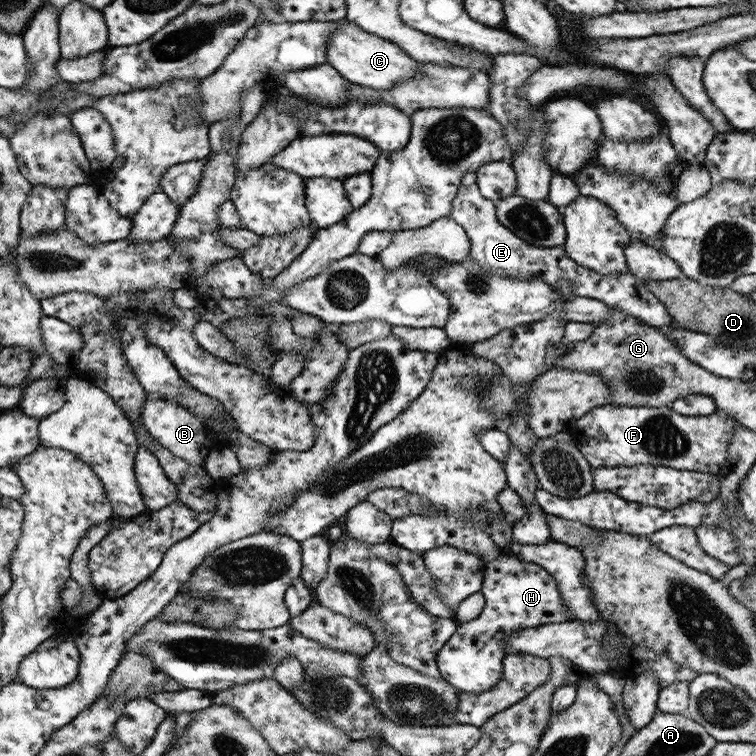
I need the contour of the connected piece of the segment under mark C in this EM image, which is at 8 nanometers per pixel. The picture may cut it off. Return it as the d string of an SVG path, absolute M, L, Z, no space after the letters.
M350 21L339 24L331 33L327 44L327 63L351 84L374 90L390 90L395 84L402 84L419 74L419 62L408 56L397 44L370 34Z

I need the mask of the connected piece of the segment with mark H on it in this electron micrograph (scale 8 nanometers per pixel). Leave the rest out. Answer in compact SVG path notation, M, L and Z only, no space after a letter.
M503 551L496 560L485 565L483 585L479 590L485 596L485 607L474 620L458 623L454 634L435 656L441 678L458 692L470 694L488 692L498 686L506 656L505 638L515 630L571 620L556 579L539 564L520 560L513 552Z

